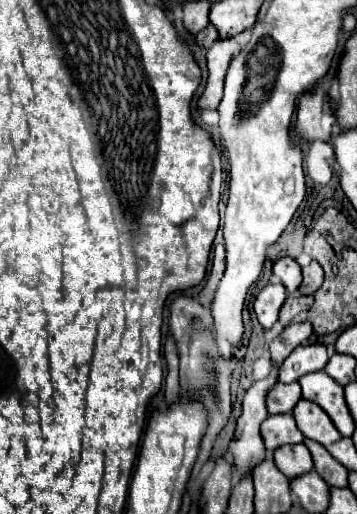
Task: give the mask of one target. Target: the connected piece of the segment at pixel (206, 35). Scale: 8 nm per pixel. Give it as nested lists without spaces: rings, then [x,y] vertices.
[[[207,25],[199,35],[197,35],[197,41],[201,43],[201,47],[205,47],[205,49],[209,49],[211,45],[213,45],[213,41],[215,41],[215,37],[219,37],[219,33],[217,33],[217,29],[215,29],[215,25]]]

